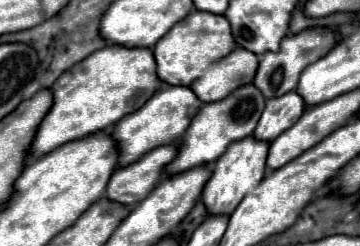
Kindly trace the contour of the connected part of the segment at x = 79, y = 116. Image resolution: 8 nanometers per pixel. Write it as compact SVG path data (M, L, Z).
M108 44L98 52L86 56L86 60L68 68L52 86L52 104L38 132L30 144L26 160L34 160L52 152L54 148L70 142L92 136L100 130L114 126L126 114L138 110L160 86L154 68L154 56L148 48L124 48Z

